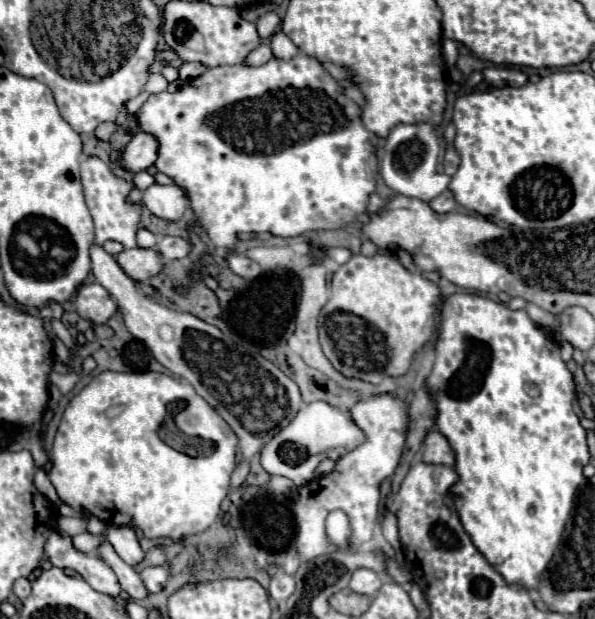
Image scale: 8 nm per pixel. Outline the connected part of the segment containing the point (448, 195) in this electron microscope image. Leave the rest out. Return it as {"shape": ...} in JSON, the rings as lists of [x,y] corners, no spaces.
{"shape":[[[451,191],[441,193],[441,195],[435,197],[429,205],[431,205],[431,209],[437,211],[437,213],[449,213],[449,211],[455,211],[455,209],[457,209],[457,201],[455,201],[455,197],[453,197]]]}

